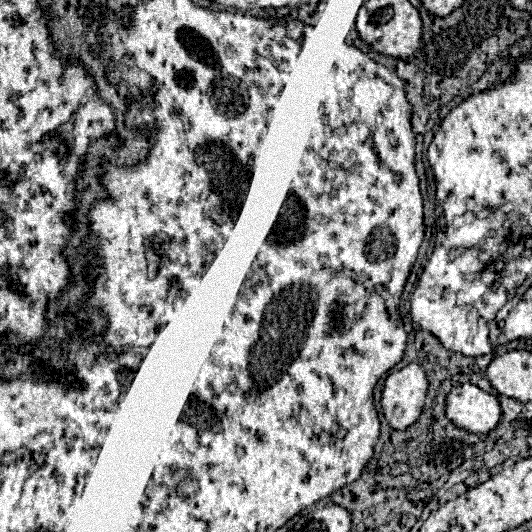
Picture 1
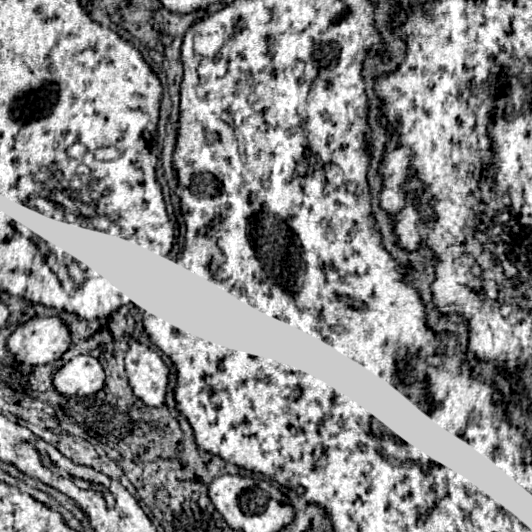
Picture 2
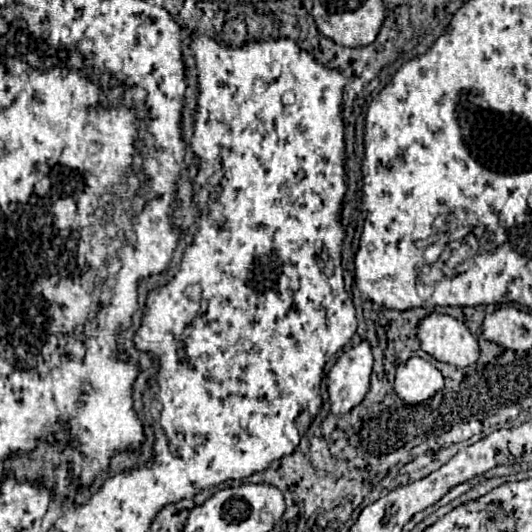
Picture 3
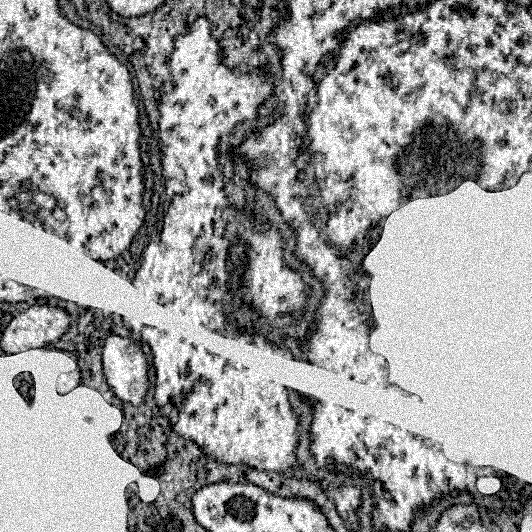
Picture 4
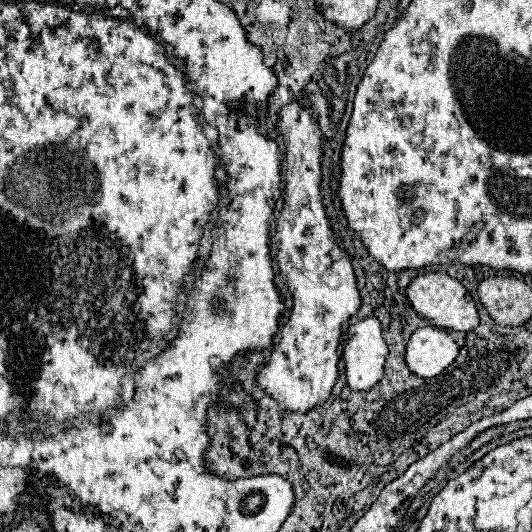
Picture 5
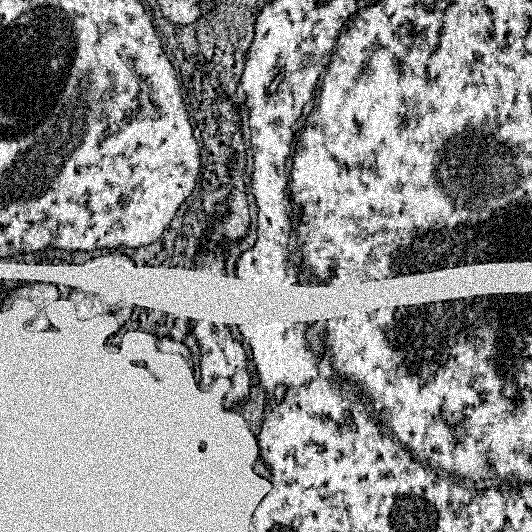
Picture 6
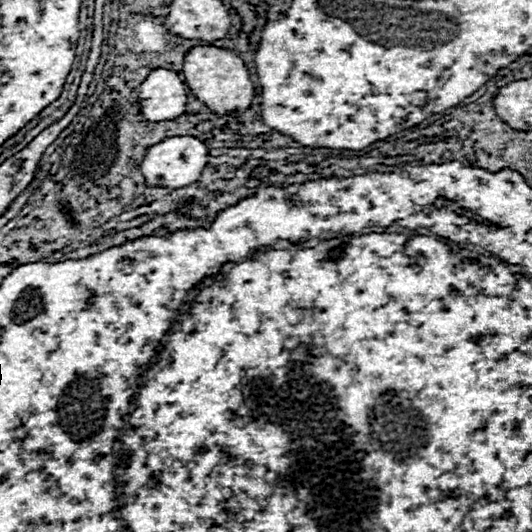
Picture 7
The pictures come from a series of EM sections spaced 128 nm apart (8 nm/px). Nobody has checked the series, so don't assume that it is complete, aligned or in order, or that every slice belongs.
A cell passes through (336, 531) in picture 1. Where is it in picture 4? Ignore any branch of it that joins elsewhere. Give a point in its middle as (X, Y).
(248, 521)

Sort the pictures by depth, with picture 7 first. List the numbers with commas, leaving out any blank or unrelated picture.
7, 6, 5, 4, 3, 2, 1

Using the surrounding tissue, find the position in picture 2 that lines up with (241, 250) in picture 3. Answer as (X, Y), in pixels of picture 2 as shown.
(289, 219)

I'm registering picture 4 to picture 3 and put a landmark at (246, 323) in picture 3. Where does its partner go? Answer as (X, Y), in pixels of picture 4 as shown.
(234, 299)

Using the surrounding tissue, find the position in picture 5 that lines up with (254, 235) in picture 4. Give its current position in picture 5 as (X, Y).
(241, 246)

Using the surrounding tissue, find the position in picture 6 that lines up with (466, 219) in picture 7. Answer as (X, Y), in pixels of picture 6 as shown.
(286, 63)

